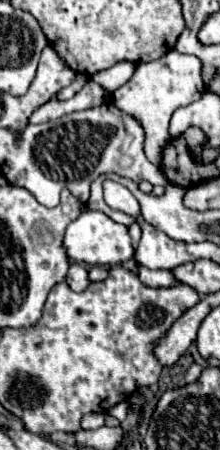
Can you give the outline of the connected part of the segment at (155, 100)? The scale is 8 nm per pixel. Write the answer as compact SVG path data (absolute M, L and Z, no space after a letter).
M170 51L164 57L160 57L158 61L150 61L150 63L138 63L134 77L122 85L120 89L116 89L112 93L112 103L116 107L120 107L124 113L134 115L140 125L146 131L146 141L144 141L144 151L150 163L162 167L162 149L166 149L166 145L170 143L170 133L168 133L168 125L170 125L170 117L178 107L184 107L196 99L202 97L204 93L204 83L200 77L200 61L194 55L182 55L178 51Z

